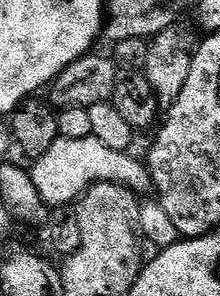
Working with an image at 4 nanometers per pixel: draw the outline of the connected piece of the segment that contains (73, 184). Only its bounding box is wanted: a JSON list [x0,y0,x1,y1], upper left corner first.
[30,136,152,207]

